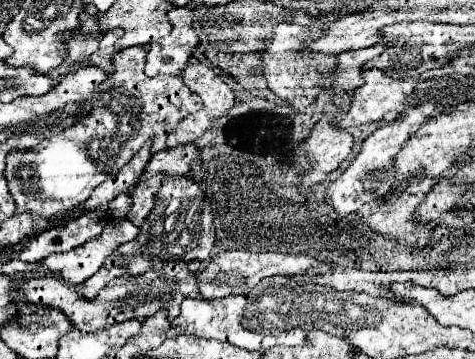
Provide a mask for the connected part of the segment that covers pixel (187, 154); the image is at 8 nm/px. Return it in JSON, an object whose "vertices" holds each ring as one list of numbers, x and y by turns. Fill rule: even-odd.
{"vertices":[[190,143,190,145,164,149,164,151,154,153,142,179,150,177,150,175,156,175,160,171,166,173,166,175,188,175,190,163,196,157,196,151,198,151,198,147]]}

